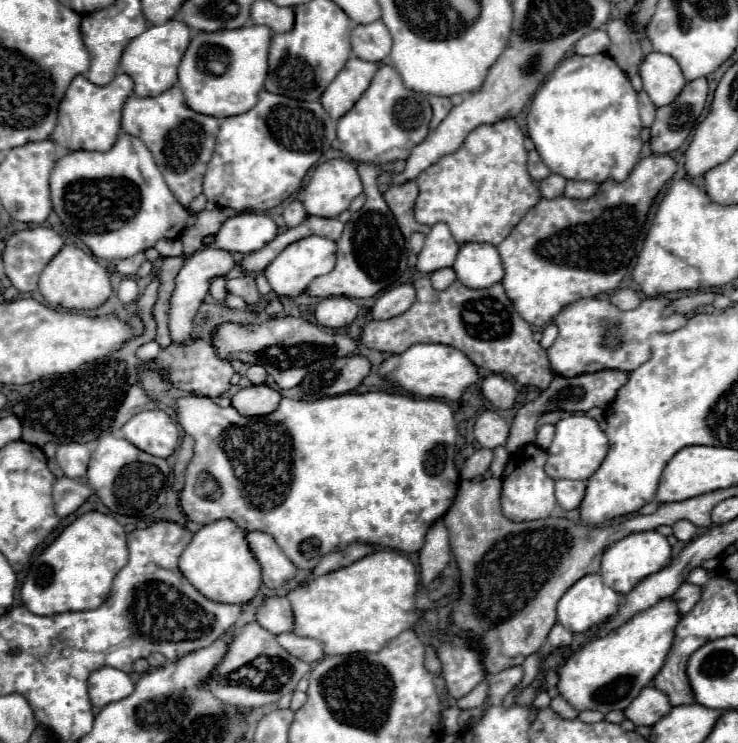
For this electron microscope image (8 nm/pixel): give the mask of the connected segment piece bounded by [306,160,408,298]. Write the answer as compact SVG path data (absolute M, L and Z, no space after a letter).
M404 160L388 162L388 164L368 164L368 162L356 162L356 170L360 174L366 204L352 214L352 218L346 222L344 232L340 236L338 244L338 262L334 270L326 276L314 278L310 286L306 288L306 294L318 296L318 298L330 298L330 296L348 296L348 298L372 298L378 292L390 288L396 284L396 280L406 270L406 240L382 196L378 190L378 176L380 172L398 172L404 170Z

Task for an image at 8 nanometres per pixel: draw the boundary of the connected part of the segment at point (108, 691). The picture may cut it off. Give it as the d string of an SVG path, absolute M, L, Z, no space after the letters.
M100 668L88 678L88 694L92 705L98 708L130 696L132 690L134 682L130 680L130 676L116 668Z

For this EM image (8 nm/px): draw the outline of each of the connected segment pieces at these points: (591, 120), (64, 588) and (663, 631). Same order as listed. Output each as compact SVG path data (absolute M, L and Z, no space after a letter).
M608 54L596 56L570 56L558 64L558 68L548 76L548 80L538 88L532 98L528 112L528 134L542 156L544 164L568 180L592 180L602 184L604 180L626 180L630 170L636 166L642 150L640 140L640 116L638 98L620 66Z
M88 512L66 526L62 534L34 558L28 578L22 584L20 598L24 606L38 616L94 610L108 598L112 580L126 562L128 548L124 528L112 516Z
M662 598L658 606L642 610L642 614L636 614L630 622L610 630L606 636L586 642L560 668L560 696L564 696L564 700L576 710L600 710L604 714L610 710L626 710L640 690L652 684L654 674L662 668L678 622L678 606L674 606L672 598Z

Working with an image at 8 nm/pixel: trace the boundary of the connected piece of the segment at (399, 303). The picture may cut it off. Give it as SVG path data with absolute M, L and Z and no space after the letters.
M400 284L384 294L380 294L372 306L374 320L388 320L398 314L404 314L416 298L416 290L412 284Z

